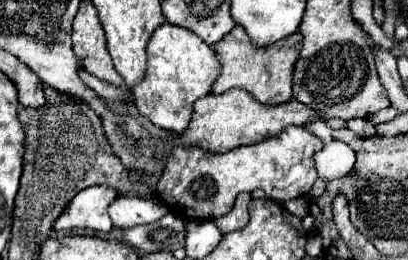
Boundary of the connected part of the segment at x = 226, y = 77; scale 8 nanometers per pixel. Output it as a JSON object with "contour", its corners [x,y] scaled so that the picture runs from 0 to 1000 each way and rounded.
{"contour":[[[586,96],[571,104],[561,135],[551,135],[537,165],[522,173],[532,227],[542,242],[542,288],[527,304],[517,358],[537,365],[561,342],[600,342],[615,358],[635,396],[645,404],[689,404],[713,381],[713,296],[718,296],[718,258],[738,196],[738,135],[718,127],[703,150],[689,150],[659,181],[625,181],[600,112]]]}

